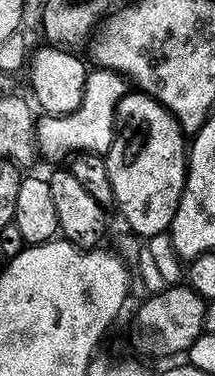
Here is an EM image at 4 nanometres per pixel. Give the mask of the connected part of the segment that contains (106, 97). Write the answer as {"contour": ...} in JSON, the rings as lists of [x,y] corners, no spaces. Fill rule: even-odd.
{"contour":[[[92,69],[85,80],[81,104],[68,114],[43,114],[35,124],[35,140],[40,155],[47,158],[65,158],[80,154],[106,155],[113,144],[117,123],[117,104],[129,93],[128,79],[114,70]]]}

